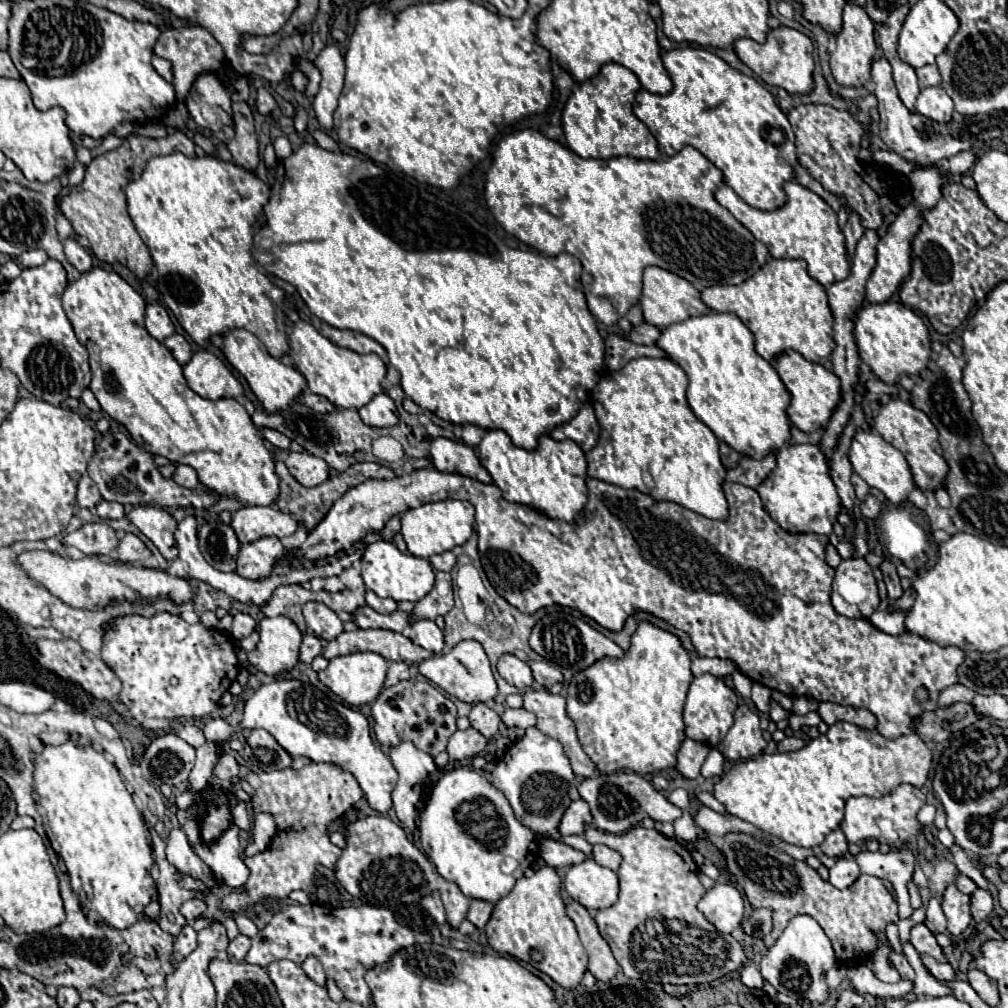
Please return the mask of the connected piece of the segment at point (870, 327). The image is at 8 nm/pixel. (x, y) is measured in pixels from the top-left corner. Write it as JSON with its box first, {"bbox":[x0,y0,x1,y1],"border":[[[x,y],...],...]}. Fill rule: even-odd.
{"bbox":[853,300,931,384],"border":[[[887,300],[881,304],[865,302],[853,314],[853,324],[855,324],[853,336],[855,336],[861,360],[885,384],[895,384],[901,374],[919,374],[927,366],[931,358],[927,326],[905,304],[893,302],[893,300]]]}

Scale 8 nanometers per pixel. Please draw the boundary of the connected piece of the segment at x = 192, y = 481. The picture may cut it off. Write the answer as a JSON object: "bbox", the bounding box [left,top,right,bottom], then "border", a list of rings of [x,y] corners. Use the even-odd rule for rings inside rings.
{"bbox":[173,464,199,488],"border":[[[177,464],[177,470],[173,474],[173,480],[179,486],[185,486],[185,488],[197,488],[199,486],[197,472],[191,466],[185,466],[185,464]]]}

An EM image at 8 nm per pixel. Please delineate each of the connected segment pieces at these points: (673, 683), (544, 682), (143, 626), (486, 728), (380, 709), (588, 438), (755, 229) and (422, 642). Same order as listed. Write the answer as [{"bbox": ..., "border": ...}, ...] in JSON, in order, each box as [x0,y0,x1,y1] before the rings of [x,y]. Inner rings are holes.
[{"bbox":[567,620,693,776],"border":[[[643,620],[637,622],[637,628],[635,628],[635,632],[631,636],[631,646],[629,646],[629,650],[621,658],[599,658],[593,666],[589,666],[589,668],[585,668],[585,670],[581,670],[581,672],[577,672],[573,676],[571,688],[567,686],[567,714],[569,714],[569,718],[577,726],[577,736],[581,740],[581,744],[583,744],[585,754],[597,764],[597,768],[601,772],[607,772],[607,774],[619,772],[619,770],[633,770],[633,772],[645,776],[645,774],[653,774],[653,772],[659,772],[659,770],[665,770],[665,768],[673,768],[675,766],[675,754],[677,754],[677,750],[679,750],[679,746],[681,746],[681,742],[685,738],[685,732],[683,732],[685,726],[683,726],[681,714],[683,714],[683,704],[685,704],[685,696],[687,696],[691,680],[693,680],[693,674],[691,674],[691,654],[683,648],[681,640],[675,634],[671,634],[671,632],[667,632],[663,628],[653,626],[651,622],[643,622]]]},{"bbox":[527,660,563,688],"border":[[[527,660],[527,664],[533,670],[533,678],[541,686],[551,688],[555,682],[563,682],[563,674],[557,668],[553,668],[551,664],[547,664],[547,662],[535,662],[535,660]]]},{"bbox":[103,612,239,720],"border":[[[161,612],[153,618],[125,616],[111,620],[111,626],[103,634],[103,662],[119,676],[123,690],[119,694],[121,704],[139,720],[143,718],[203,718],[209,716],[221,696],[229,690],[239,674],[239,662],[235,656],[235,642],[219,632],[207,630],[201,624],[187,624],[181,616]]]},{"bbox":[469,702,501,738],"border":[[[479,702],[473,706],[471,714],[469,714],[469,722],[475,730],[479,730],[483,736],[487,738],[493,738],[499,730],[499,724],[501,724],[501,714],[493,708],[489,708],[489,704],[485,702]]]},{"bbox":[371,680,457,756],"border":[[[401,680],[395,686],[385,688],[371,704],[371,716],[375,720],[375,736],[381,744],[395,746],[401,740],[411,740],[419,750],[431,756],[445,752],[449,738],[457,732],[455,704],[427,680]]]},{"bbox":[549,402,599,450],"border":[[[585,402],[569,422],[563,422],[553,428],[549,436],[553,440],[573,440],[581,446],[581,450],[591,450],[599,438],[599,422],[595,418],[593,406]]]},{"bbox":[715,182,849,286],"border":[[[797,182],[785,184],[787,200],[777,210],[757,210],[745,204],[729,186],[715,190],[715,200],[725,206],[759,242],[763,242],[773,258],[795,258],[807,262],[807,272],[821,286],[831,286],[849,276],[849,260],[845,254],[845,238],[837,226],[835,212],[811,190]]]},{"bbox":[405,620,443,654],"border":[[[417,620],[405,630],[405,634],[413,644],[433,654],[441,654],[443,650],[443,632],[437,628],[433,620]]]}]

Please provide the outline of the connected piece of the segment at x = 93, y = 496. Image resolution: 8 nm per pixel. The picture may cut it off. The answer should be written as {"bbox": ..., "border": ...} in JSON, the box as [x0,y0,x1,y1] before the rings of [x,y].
{"bbox":[77,474,101,510],"border":[[[87,474],[81,476],[79,480],[79,490],[77,490],[77,504],[81,508],[89,508],[93,510],[97,506],[97,502],[101,500],[101,494],[97,490],[97,484],[93,482],[93,478],[89,478]]]}

